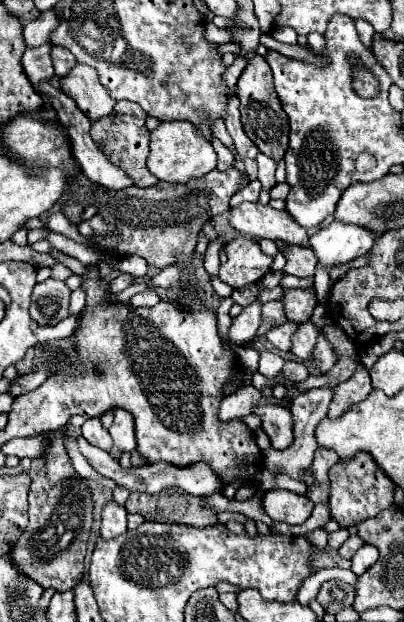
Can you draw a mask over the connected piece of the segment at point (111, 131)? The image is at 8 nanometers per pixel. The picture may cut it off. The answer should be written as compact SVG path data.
M118 100L116 104L116 114L106 120L92 122L90 136L100 148L100 152L118 168L122 168L132 180L134 186L154 186L158 180L156 176L146 168L146 156L148 156L148 142L150 142L150 132L146 128L146 112L130 100Z

